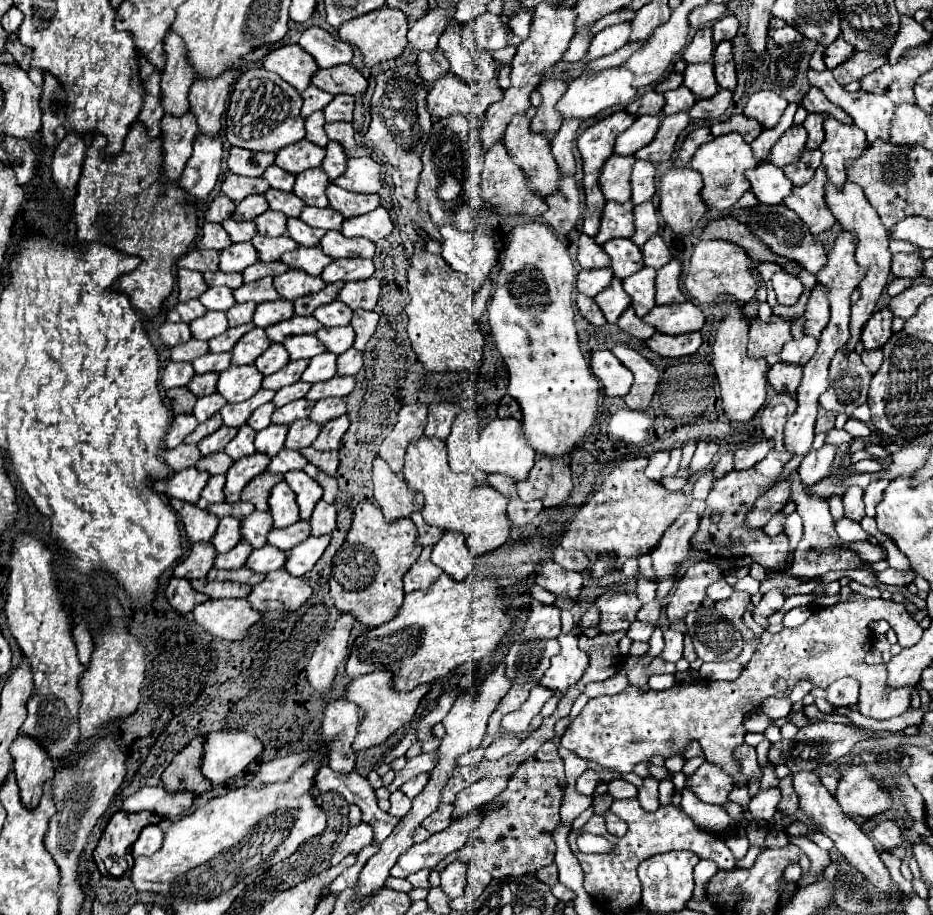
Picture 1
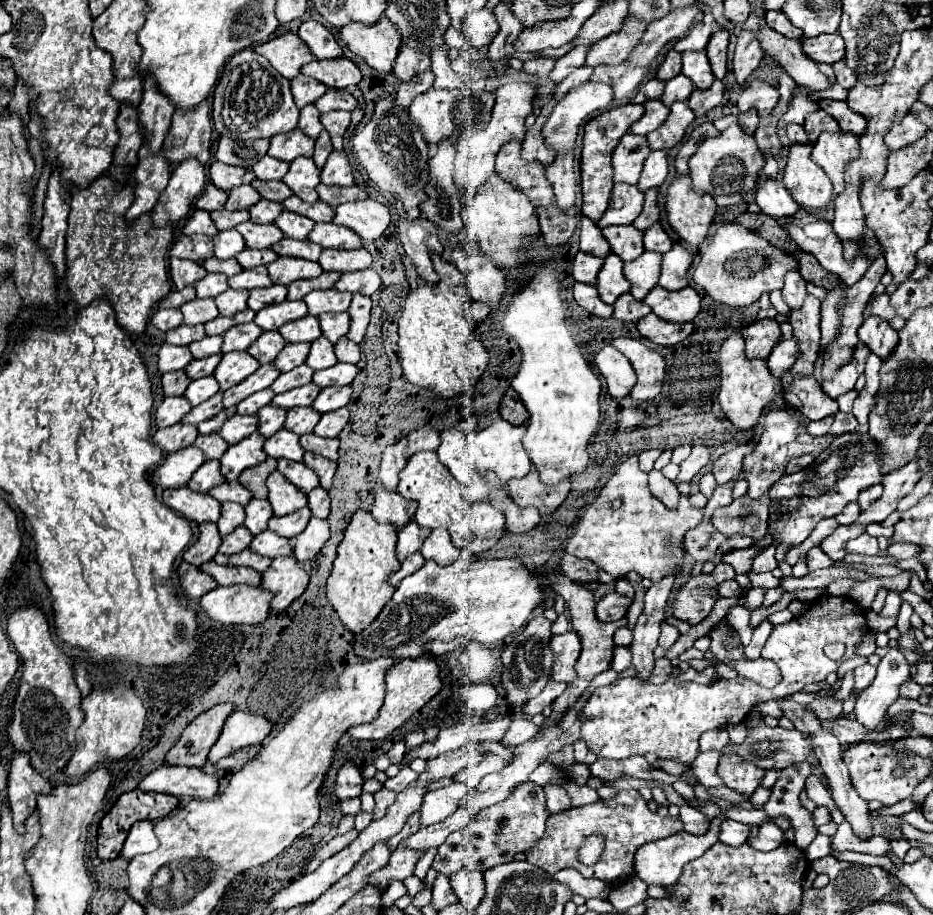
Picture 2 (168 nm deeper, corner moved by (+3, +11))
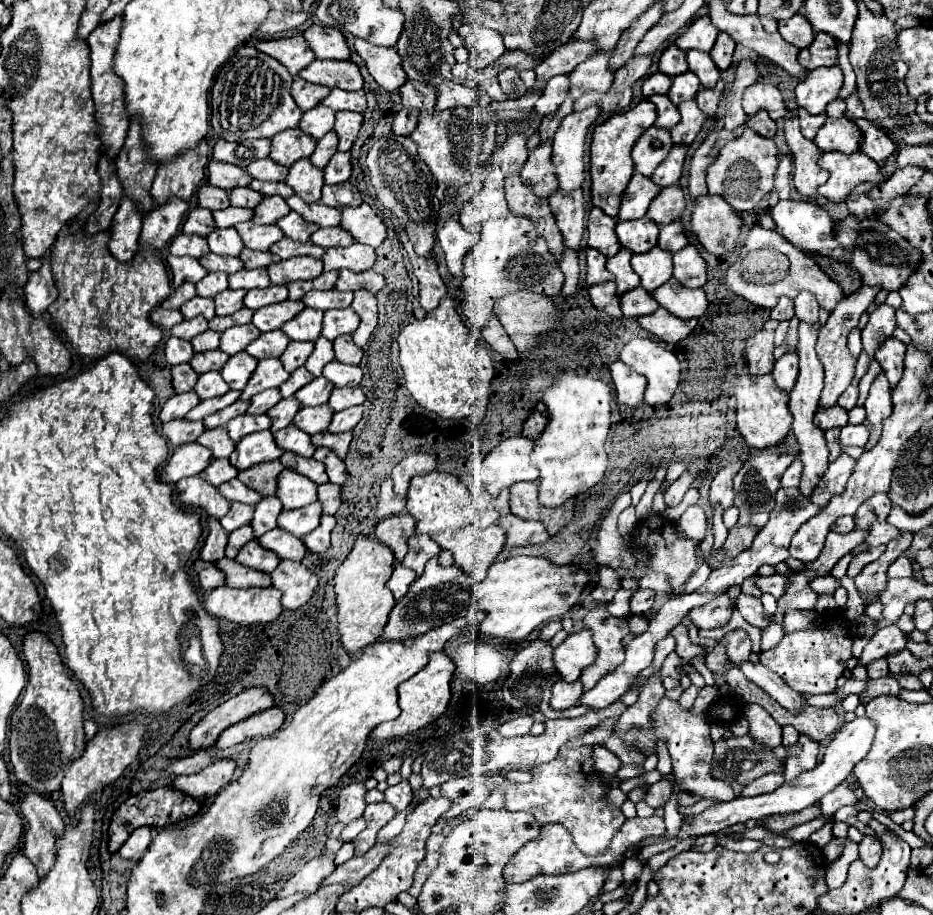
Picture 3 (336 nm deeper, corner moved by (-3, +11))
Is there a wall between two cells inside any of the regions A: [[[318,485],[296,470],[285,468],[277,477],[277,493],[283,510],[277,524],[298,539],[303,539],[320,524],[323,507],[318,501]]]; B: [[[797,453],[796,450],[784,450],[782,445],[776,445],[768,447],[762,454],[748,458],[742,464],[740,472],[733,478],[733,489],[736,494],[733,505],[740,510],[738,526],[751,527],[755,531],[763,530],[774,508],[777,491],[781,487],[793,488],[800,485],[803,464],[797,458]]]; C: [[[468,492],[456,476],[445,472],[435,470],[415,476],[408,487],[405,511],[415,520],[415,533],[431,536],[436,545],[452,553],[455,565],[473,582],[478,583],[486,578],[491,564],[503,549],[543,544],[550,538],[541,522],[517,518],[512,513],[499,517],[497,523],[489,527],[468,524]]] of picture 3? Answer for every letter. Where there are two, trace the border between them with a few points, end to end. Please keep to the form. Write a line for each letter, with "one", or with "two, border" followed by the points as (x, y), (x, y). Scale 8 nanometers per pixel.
A: two, border (317, 501), (312, 501), (294, 509), (283, 510)
B: two, border (796, 456), (781, 475), (781, 486)
C: two, border (497, 522), (504, 530), (505, 548)

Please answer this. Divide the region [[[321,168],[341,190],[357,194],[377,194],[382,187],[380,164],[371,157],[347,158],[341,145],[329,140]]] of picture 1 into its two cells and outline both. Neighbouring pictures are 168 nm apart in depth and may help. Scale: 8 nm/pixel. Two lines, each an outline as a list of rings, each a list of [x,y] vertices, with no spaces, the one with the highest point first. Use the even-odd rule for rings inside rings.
[[[329,140],[324,148],[326,155],[321,163],[321,168],[325,171],[326,177],[329,177],[329,182],[332,182],[345,173],[347,156],[336,141]]]
[[[369,156],[347,158],[345,173],[332,182],[352,193],[377,194],[382,187],[380,172],[380,164]]]

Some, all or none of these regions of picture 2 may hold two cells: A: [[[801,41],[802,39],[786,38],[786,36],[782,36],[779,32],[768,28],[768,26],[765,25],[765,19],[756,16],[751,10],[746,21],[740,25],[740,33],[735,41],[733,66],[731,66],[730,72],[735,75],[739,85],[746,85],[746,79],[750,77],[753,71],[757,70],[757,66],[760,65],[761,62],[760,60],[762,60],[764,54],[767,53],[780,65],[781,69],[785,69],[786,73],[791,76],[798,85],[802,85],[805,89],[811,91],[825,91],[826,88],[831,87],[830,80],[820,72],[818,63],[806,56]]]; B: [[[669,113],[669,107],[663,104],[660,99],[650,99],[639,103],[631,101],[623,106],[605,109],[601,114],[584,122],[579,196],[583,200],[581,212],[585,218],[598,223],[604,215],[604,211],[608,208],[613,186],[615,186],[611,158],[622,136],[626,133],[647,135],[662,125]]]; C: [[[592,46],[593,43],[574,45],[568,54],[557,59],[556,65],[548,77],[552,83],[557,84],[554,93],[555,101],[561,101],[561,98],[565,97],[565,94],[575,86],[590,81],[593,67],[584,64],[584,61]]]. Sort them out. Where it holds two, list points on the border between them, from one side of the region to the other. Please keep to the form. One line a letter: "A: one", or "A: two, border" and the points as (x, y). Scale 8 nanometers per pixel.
A: two, border (764, 24), (759, 30), (757, 39), (765, 52)
B: two, border (642, 102), (643, 112), (629, 126), (629, 132)
C: two, border (584, 64), (579, 65), (556, 83)

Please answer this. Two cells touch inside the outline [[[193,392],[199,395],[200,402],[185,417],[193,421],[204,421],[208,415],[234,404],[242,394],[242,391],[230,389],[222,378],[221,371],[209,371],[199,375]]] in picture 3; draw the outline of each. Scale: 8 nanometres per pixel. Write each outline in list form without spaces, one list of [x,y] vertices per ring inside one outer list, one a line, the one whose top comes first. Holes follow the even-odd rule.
[[[209,371],[199,375],[193,392],[199,395],[200,401],[214,396],[223,396],[230,391],[230,387],[222,378],[221,371]]]
[[[230,389],[230,391],[223,394],[223,396],[214,396],[202,400],[186,414],[185,419],[204,421],[204,418],[207,418],[208,415],[215,414],[218,410],[223,410],[223,408],[230,406],[230,404],[234,404],[234,402],[240,399],[241,394],[242,391]]]

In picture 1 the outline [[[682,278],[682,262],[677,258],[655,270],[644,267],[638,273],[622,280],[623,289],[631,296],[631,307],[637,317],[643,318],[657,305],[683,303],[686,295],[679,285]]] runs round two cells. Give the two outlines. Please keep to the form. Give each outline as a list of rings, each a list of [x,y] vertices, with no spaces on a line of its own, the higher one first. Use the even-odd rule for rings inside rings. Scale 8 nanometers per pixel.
[[[677,258],[657,270],[656,295],[657,305],[669,305],[673,303],[683,303],[686,295],[681,291],[679,285],[682,278],[682,262]]]
[[[644,267],[622,280],[623,289],[631,296],[631,307],[637,317],[645,317],[655,307],[656,276],[657,270],[654,267]]]

